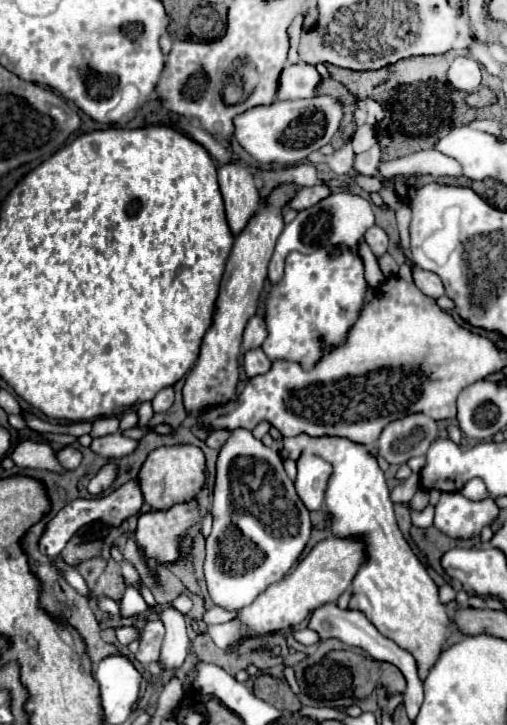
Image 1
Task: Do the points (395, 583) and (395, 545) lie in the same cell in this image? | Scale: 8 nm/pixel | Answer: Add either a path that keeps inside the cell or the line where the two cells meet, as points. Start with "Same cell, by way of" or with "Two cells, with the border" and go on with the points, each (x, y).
Same cell, by way of (384, 565)

